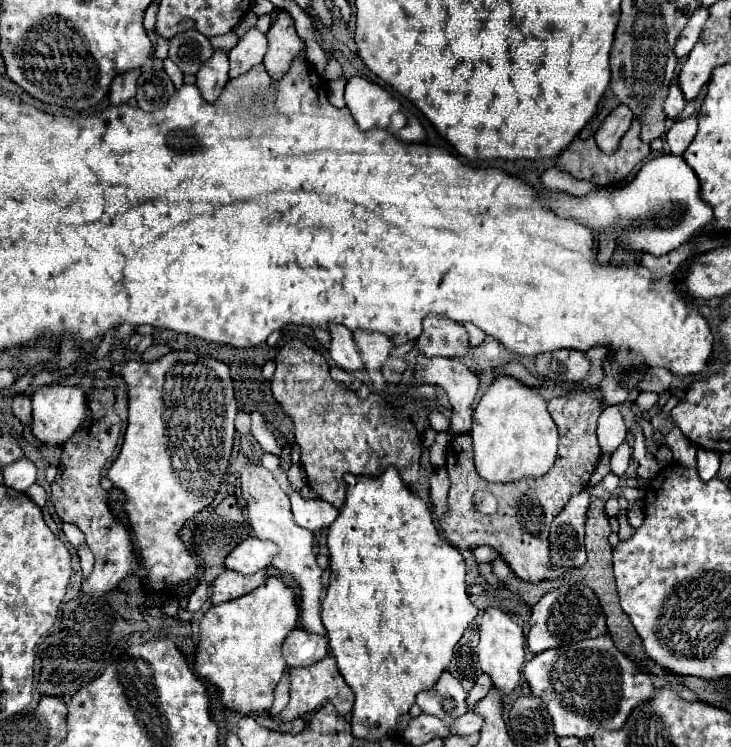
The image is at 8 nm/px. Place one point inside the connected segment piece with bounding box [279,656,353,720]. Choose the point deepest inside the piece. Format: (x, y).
(310, 686)

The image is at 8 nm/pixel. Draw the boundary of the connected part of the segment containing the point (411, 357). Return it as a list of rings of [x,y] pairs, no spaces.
[[[429,316],[425,318],[425,324],[423,324],[423,334],[419,336],[417,340],[417,348],[413,348],[409,354],[407,354],[407,360],[409,360],[409,368],[407,368],[407,374],[409,376],[409,370],[413,370],[413,362],[415,362],[415,352],[417,354],[425,354],[425,356],[445,356],[445,358],[453,358],[453,356],[465,356],[469,354],[469,336],[467,332],[463,330],[461,324],[449,320],[449,318],[439,318],[439,316]]]

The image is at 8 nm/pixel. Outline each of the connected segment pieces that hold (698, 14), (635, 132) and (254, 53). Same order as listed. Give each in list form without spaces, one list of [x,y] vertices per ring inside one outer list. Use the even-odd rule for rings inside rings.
[[[699,6],[699,8],[693,12],[693,16],[689,18],[689,22],[687,22],[685,30],[681,32],[679,42],[677,42],[677,46],[675,46],[675,54],[677,54],[677,58],[685,58],[685,56],[689,56],[689,52],[691,52],[693,46],[697,44],[701,32],[703,32],[703,26],[705,26],[705,22],[707,22],[707,18],[709,18],[707,12],[709,12],[709,8]]]
[[[633,120],[631,128],[629,128],[627,134],[621,138],[619,148],[617,148],[613,154],[601,152],[593,138],[587,138],[587,140],[575,138],[575,140],[569,144],[569,148],[559,156],[555,168],[561,170],[561,172],[567,172],[569,176],[573,176],[573,178],[577,178],[577,180],[585,180],[585,182],[591,182],[591,184],[597,184],[597,186],[615,186],[615,184],[623,182],[623,180],[633,172],[633,168],[649,156],[649,152],[651,152],[649,144],[641,142],[641,138],[639,138],[639,122]]]
[[[249,28],[237,42],[237,46],[229,50],[229,64],[231,64],[229,76],[237,78],[255,64],[263,62],[265,50],[267,50],[265,34],[261,34],[257,28]]]

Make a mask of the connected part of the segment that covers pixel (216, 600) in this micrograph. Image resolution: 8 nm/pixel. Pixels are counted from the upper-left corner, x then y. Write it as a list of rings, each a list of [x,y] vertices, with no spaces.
[[[223,570],[223,574],[219,574],[213,580],[213,592],[211,592],[211,602],[213,604],[221,604],[233,598],[239,598],[243,594],[249,594],[251,590],[255,590],[259,584],[263,584],[265,580],[265,572],[257,572],[257,574],[239,574],[233,570]]]

